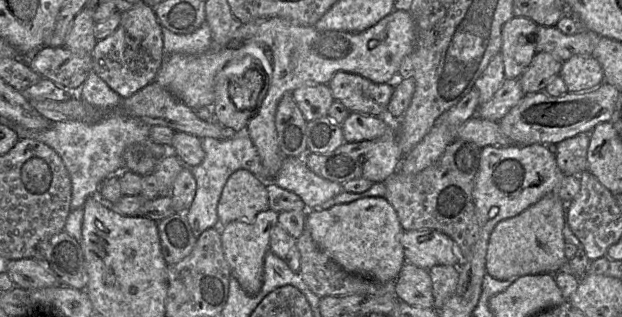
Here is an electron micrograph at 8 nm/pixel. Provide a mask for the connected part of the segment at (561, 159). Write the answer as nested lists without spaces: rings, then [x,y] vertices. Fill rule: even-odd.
[[[580,133],[556,144],[557,164],[565,175],[579,176],[588,171],[587,151],[589,143],[590,133]]]

